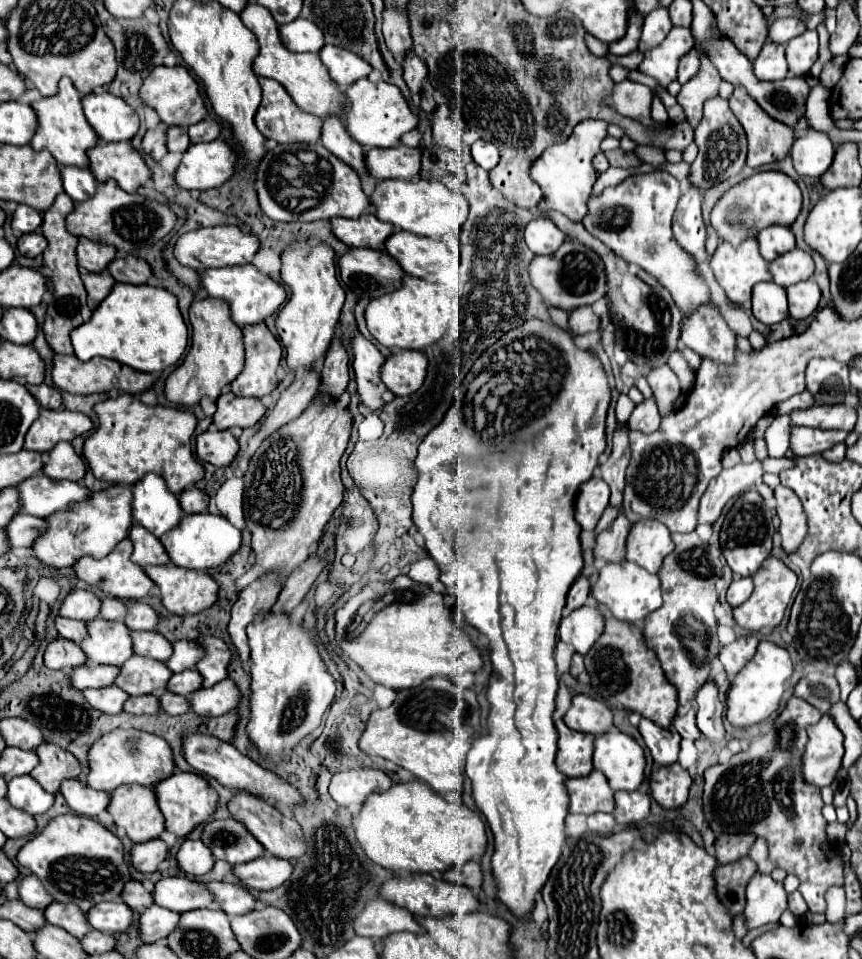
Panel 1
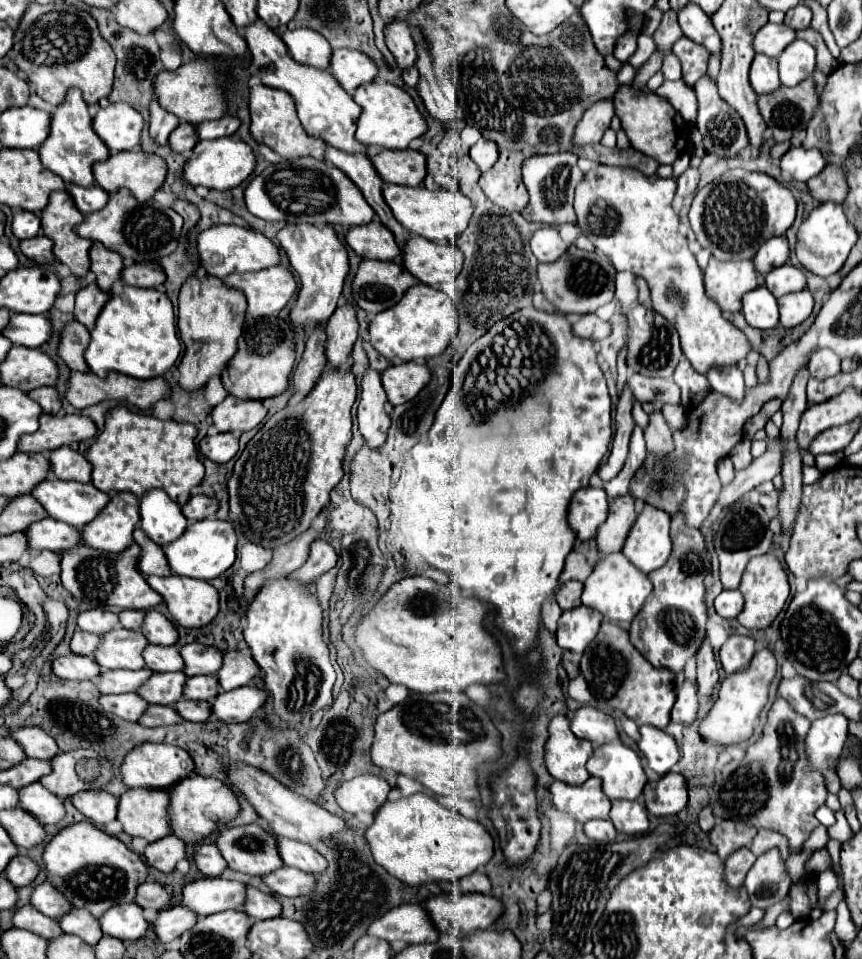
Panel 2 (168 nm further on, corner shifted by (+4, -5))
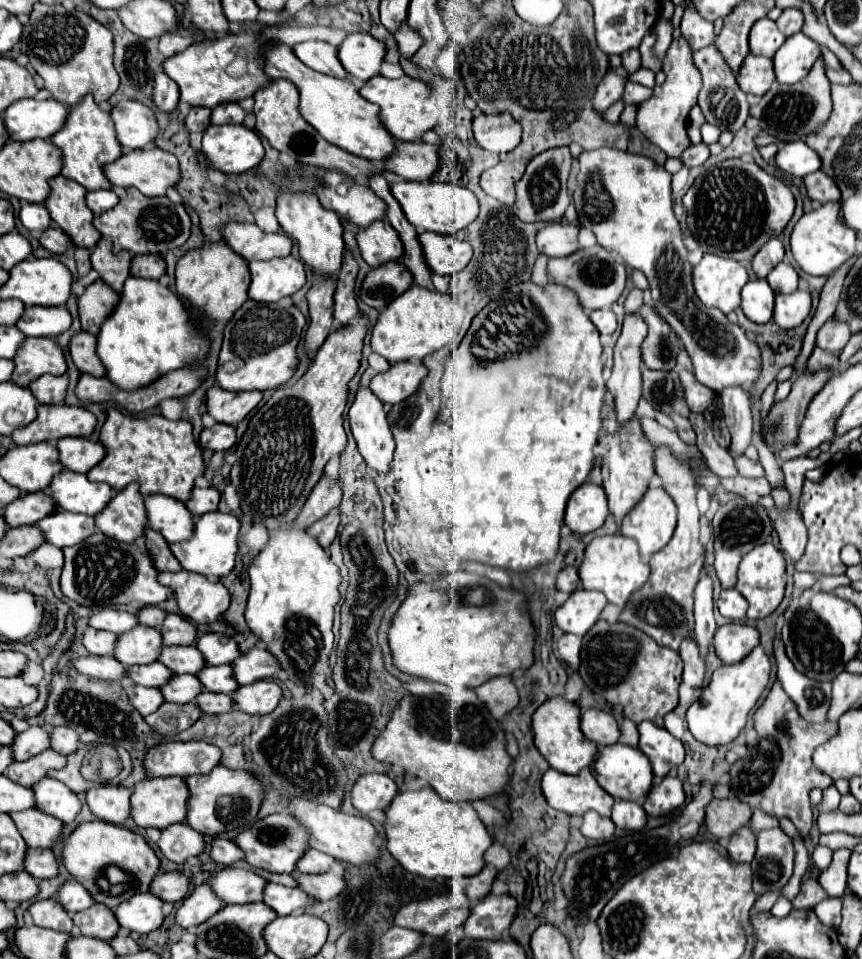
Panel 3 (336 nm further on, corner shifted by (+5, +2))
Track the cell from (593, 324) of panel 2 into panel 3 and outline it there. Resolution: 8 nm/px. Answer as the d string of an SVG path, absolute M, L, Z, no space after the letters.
M606 309L606 311L592 311L590 319L592 319L592 323L596 325L596 329L602 335L612 335L616 331L616 315L610 309Z

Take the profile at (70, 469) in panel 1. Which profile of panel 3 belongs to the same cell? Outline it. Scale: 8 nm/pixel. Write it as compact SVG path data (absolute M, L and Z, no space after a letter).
M86 437L60 439L58 451L62 467L74 473L88 473L94 465L98 465L100 459L104 459L104 447Z

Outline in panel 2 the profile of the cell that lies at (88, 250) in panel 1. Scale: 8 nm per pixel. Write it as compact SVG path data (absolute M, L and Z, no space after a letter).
M93 244L89 256L91 256L91 272L97 276L97 284L103 288L103 292L109 292L111 286L121 276L123 256L117 252L109 252L103 244Z

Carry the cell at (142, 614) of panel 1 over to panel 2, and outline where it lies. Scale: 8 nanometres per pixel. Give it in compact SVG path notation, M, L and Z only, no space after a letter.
M149 610L145 614L141 632L145 632L145 636L151 644L159 644L159 646L173 646L179 638L175 624L157 610Z

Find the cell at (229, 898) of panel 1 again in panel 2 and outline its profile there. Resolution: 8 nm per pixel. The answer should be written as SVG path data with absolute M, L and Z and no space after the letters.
M247 886L247 902L241 906L245 914L249 914L253 920L267 920L267 918L279 918L281 916L281 902L273 894L265 894L259 888Z

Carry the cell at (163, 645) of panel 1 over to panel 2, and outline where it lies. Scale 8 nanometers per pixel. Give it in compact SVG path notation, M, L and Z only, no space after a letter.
M149 644L143 652L147 668L153 672L181 672L183 660L177 646L153 646Z

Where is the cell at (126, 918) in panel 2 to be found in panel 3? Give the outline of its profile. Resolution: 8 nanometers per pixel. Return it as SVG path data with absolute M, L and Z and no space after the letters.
M140 893L120 903L118 909L114 911L114 917L124 929L130 929L136 933L150 933L158 929L164 921L162 901L152 893Z

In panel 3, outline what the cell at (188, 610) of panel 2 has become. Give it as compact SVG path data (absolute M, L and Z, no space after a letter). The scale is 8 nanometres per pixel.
M178 571L178 573L158 573L158 583L168 585L174 591L174 597L178 601L180 613L188 617L192 623L212 623L216 621L230 605L230 593L220 581L210 581L208 577L192 571Z

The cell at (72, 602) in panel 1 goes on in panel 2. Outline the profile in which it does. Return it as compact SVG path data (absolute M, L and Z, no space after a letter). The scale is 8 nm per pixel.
M87 610L87 612L81 612L79 618L77 618L77 626L85 632L91 632L91 634L97 634L97 636L103 636L105 632L113 630L117 626L117 614L113 612L105 612L105 610Z

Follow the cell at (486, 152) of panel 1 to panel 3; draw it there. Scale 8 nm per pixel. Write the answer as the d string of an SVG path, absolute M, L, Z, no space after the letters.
M508 113L504 115L480 115L474 119L474 139L490 153L508 153L520 143L522 129Z

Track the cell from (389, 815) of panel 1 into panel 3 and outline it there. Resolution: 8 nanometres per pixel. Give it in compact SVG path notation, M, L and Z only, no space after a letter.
M432 787L398 793L386 809L386 847L390 855L410 873L434 877L470 877L484 867L484 851L492 845L486 825L470 803L444 801Z

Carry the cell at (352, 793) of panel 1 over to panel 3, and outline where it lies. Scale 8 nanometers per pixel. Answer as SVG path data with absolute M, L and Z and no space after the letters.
M384 773L360 775L352 787L352 805L366 815L372 809L386 809L396 795L396 783Z

